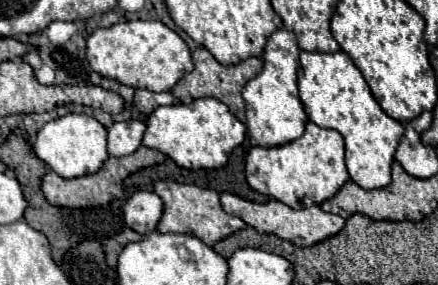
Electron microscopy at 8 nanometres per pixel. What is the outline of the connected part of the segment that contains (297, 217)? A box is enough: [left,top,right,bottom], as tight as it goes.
[221,194,345,246]

